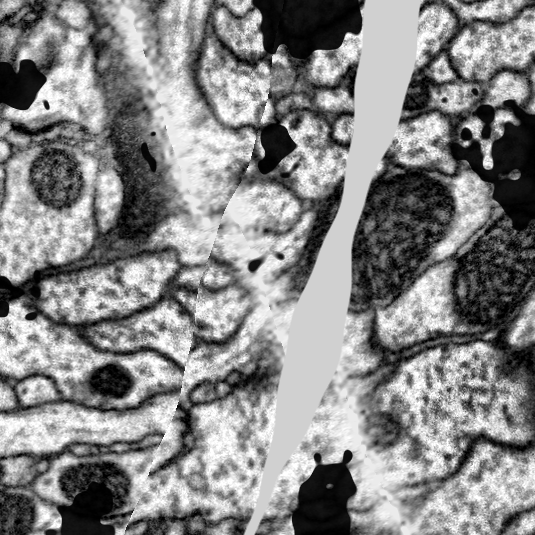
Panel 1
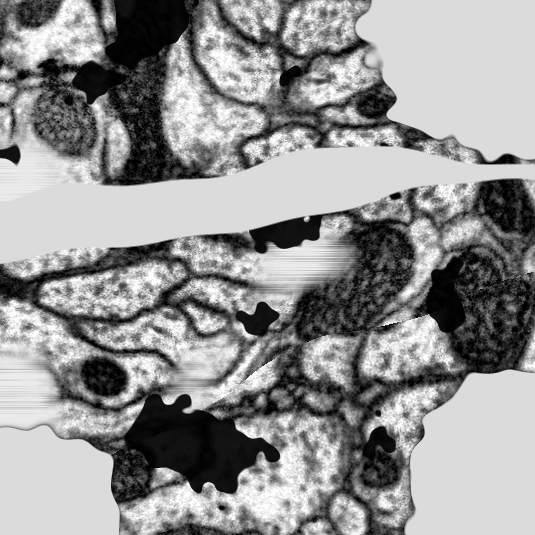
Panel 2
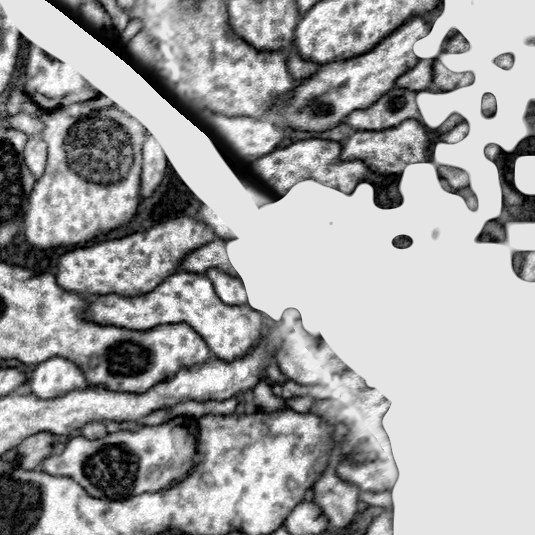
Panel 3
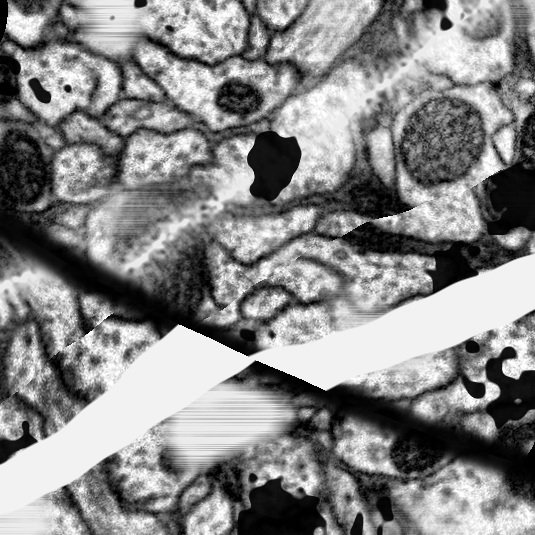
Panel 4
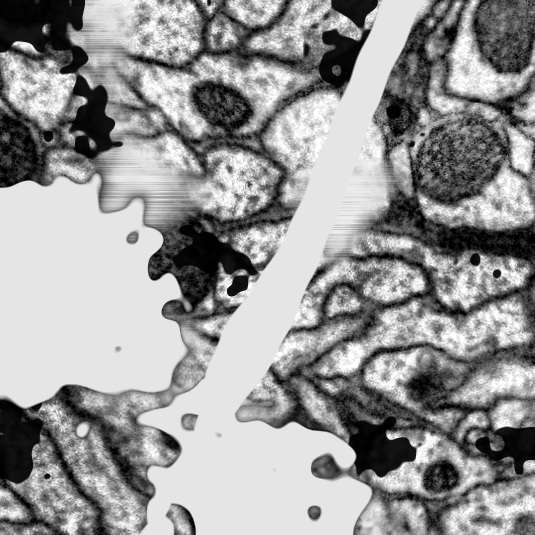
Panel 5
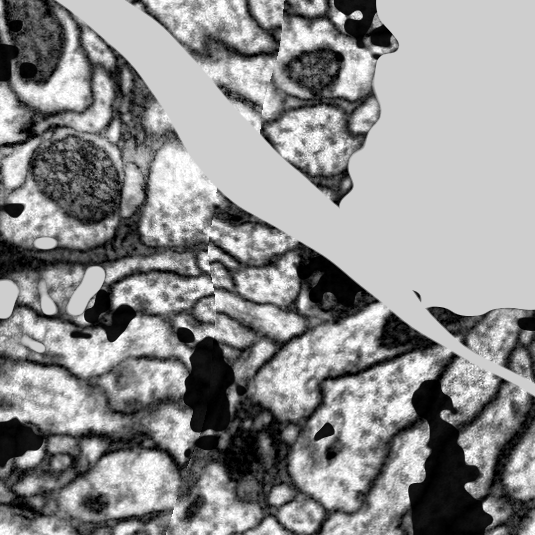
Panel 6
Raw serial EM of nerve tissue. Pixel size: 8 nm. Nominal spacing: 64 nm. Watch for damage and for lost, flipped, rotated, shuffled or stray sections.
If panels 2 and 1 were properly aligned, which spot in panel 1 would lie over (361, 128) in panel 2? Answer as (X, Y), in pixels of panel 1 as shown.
(405, 121)

